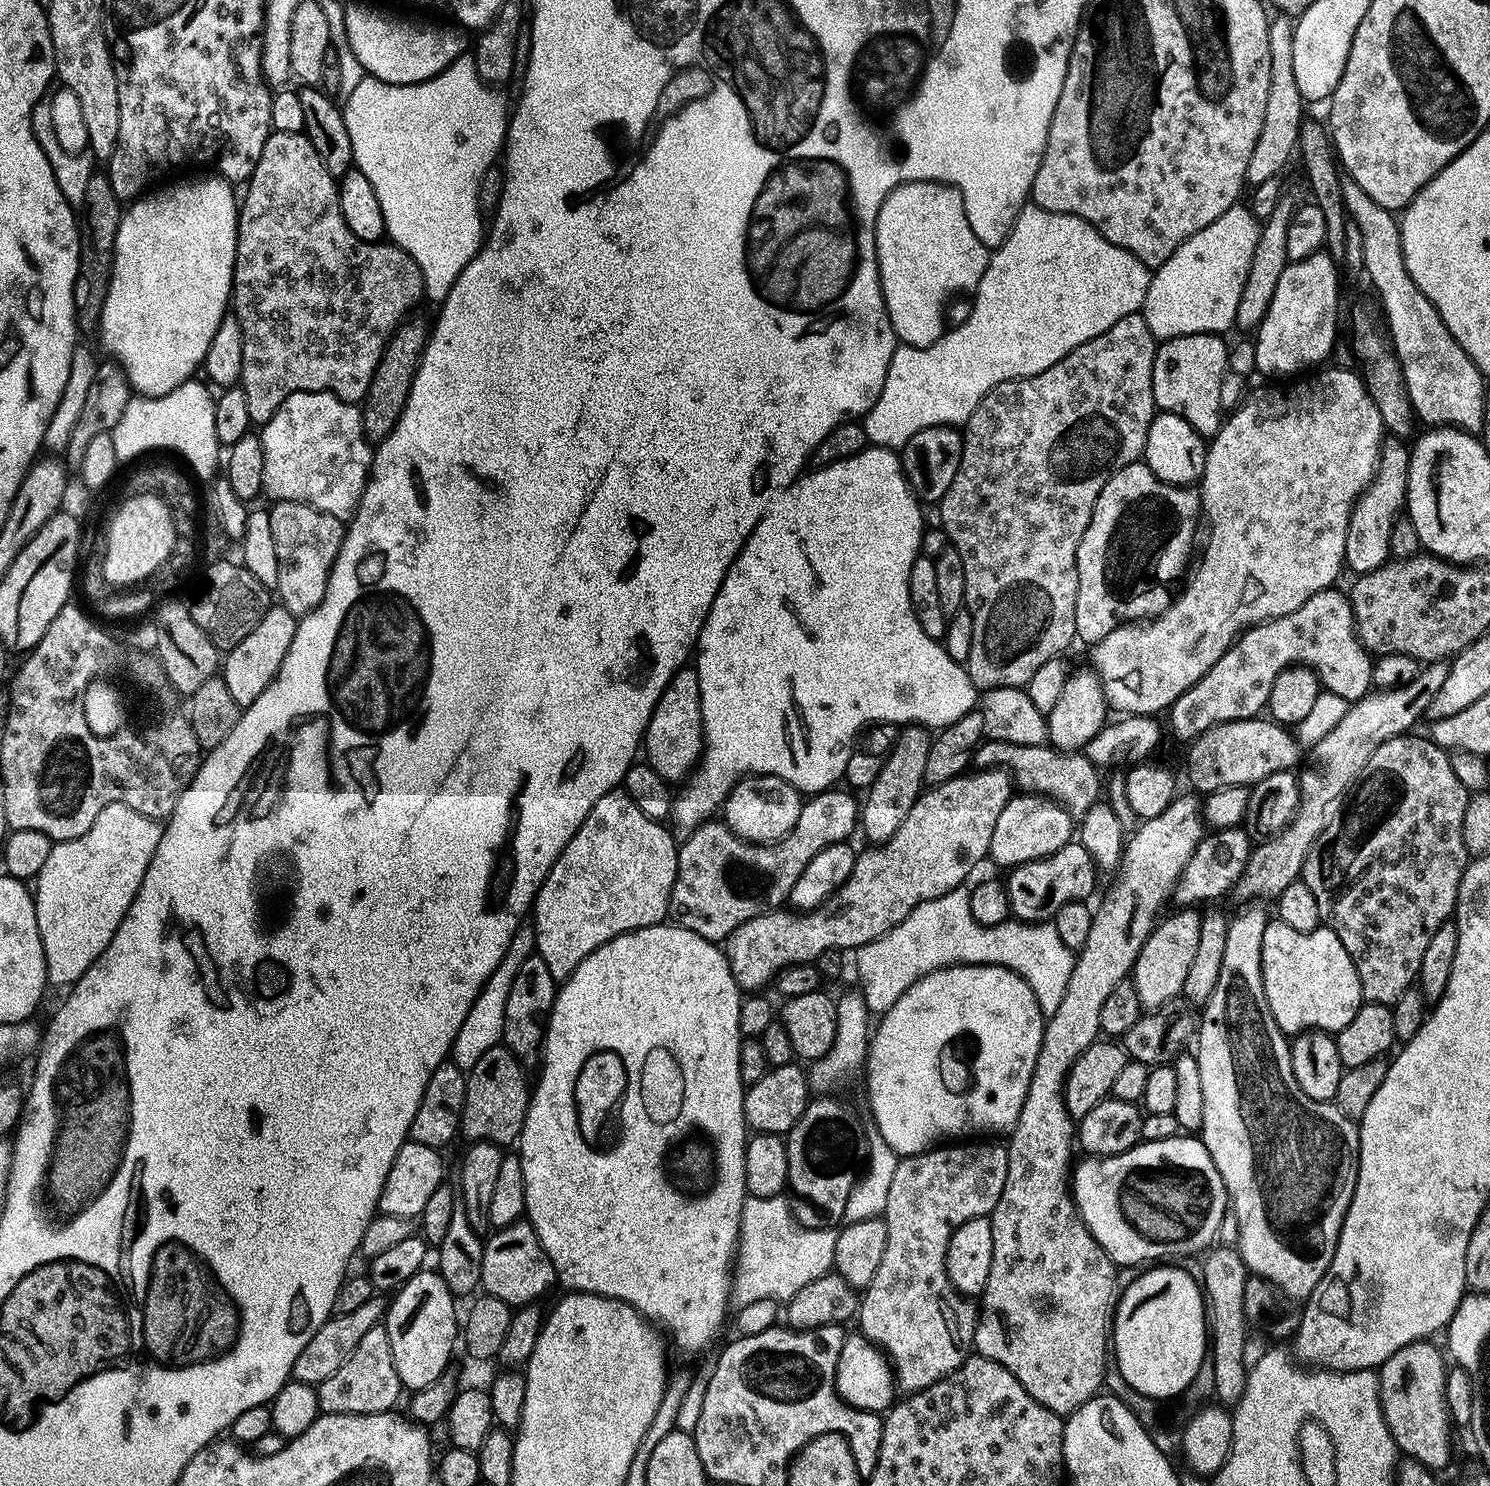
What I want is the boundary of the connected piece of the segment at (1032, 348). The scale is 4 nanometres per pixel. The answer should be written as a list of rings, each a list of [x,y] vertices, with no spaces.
[[[1027,203],[1021,208],[1016,224],[1000,247],[991,253],[989,266],[974,291],[969,316],[940,340],[925,348],[900,346],[892,356],[878,402],[862,417],[869,445],[877,448],[903,448],[918,430],[951,424],[963,426],[970,414],[994,386],[1022,376],[1033,376],[1066,358],[1070,350],[1098,338],[1118,318],[1144,307],[1150,270],[1134,254],[1114,246],[1094,226],[1082,218],[1042,210]]]

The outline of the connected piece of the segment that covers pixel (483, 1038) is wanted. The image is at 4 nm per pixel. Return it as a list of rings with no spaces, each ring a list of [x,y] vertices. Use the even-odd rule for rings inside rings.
[[[521,923],[517,928],[498,970],[490,974],[490,978],[482,986],[478,998],[470,1006],[470,1014],[466,1014],[466,1022],[462,1022],[462,1030],[452,1043],[451,1063],[465,1070],[472,1068],[486,1050],[497,1047],[504,1039],[504,1019],[506,1018],[506,998],[510,998],[510,990],[514,986],[514,978],[520,972],[527,956],[533,955],[536,947],[536,930],[531,923]]]

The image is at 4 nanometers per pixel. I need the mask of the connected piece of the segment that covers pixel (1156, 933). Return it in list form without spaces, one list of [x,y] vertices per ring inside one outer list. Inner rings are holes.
[[[1192,906],[1176,911],[1180,912],[1173,916],[1165,915],[1152,933],[1144,937],[1144,944],[1132,966],[1130,979],[1134,990],[1138,990],[1141,1009],[1159,1010],[1183,993],[1186,973],[1190,971],[1190,962],[1194,962],[1194,953],[1198,951],[1201,913]]]

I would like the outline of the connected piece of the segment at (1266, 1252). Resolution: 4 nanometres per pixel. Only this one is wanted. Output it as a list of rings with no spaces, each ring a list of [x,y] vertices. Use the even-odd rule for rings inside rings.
[[[1256,906],[1245,907],[1248,908],[1245,912],[1231,917],[1226,934],[1226,954],[1222,957],[1222,970],[1218,973],[1218,986],[1214,986],[1214,994],[1210,994],[1210,998],[1202,1005],[1202,1011],[1198,1016],[1198,1031],[1194,1037],[1194,1055],[1198,1062],[1198,1071],[1202,1073],[1202,1102],[1204,1103],[1202,1139],[1210,1158],[1214,1158],[1214,1166],[1218,1170],[1218,1174],[1222,1174],[1224,1188],[1230,1197],[1230,1211],[1238,1218],[1238,1234],[1240,1235],[1238,1251],[1240,1257],[1244,1259],[1249,1273],[1269,1280],[1283,1295],[1285,1292],[1290,1299],[1304,1302],[1314,1290],[1314,1286],[1318,1286],[1322,1274],[1326,1274],[1326,1270],[1334,1258],[1334,1250],[1338,1246],[1338,1238],[1342,1234],[1342,1222],[1346,1218],[1346,1210],[1350,1210],[1350,1202],[1354,1198],[1354,1186],[1360,1165],[1360,1129],[1357,1121],[1346,1118],[1336,1109],[1335,1103],[1310,1098],[1298,1086],[1298,1078],[1294,1078],[1289,1037],[1274,1022],[1271,1003],[1264,993],[1262,938],[1270,916],[1262,909],[1252,907]]]

